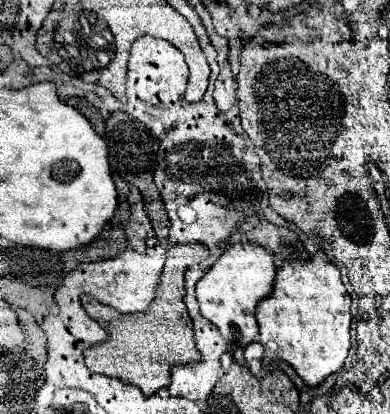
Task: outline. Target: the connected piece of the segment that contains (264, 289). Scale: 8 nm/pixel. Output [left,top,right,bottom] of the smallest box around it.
[196,243,276,347]

